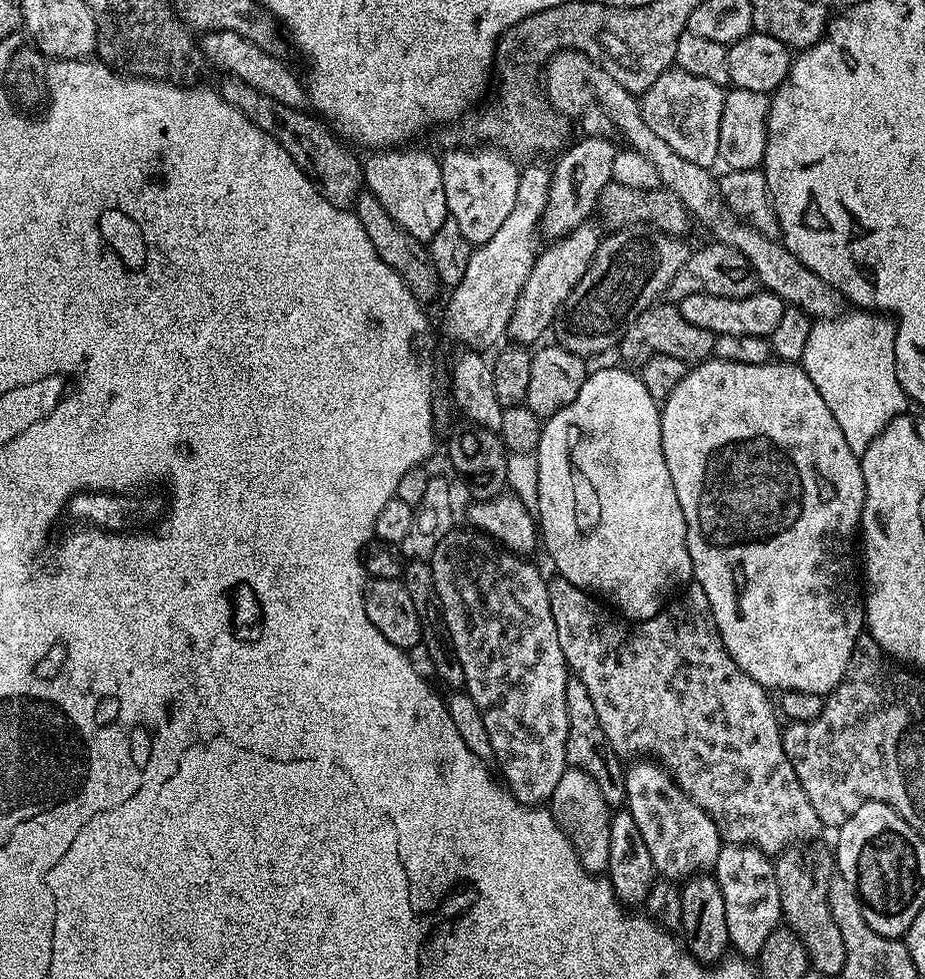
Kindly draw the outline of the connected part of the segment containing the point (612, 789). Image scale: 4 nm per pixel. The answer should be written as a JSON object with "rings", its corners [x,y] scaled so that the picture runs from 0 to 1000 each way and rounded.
{"rings":[[[621,688],[615,689],[612,697],[612,721],[614,722],[612,774],[615,781],[638,791],[638,795],[646,799],[646,807],[651,807],[651,815],[655,815],[657,822],[674,822],[676,781],[659,762],[655,746],[651,746],[651,737],[646,737],[646,725],[642,725],[642,716],[639,715],[634,700]]]}

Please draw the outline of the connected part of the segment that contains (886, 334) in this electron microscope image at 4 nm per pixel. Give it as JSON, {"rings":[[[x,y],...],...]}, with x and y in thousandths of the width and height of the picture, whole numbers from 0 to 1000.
{"rings":[[[917,317],[910,325],[881,328],[864,371],[928,467],[965,427],[978,424],[977,416],[983,416],[969,381],[969,328],[963,322]]]}

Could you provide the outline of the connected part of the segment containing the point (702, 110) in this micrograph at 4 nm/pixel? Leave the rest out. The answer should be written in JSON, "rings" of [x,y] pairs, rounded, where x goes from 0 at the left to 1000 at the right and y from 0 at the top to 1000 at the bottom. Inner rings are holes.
{"rings":[[[725,68],[718,74],[707,88],[703,88],[694,96],[692,111],[696,117],[698,129],[729,153],[742,165],[750,165],[750,170],[769,173],[778,162],[776,157],[776,129],[781,121],[781,104],[784,91],[779,87],[768,84],[768,80],[755,80],[755,76],[746,76],[733,68]]]}

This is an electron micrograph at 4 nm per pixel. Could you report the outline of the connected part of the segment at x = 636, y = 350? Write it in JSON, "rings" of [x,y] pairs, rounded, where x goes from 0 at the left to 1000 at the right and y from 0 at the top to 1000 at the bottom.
{"rings":[[[710,308],[694,317],[690,325],[685,325],[669,349],[668,361],[670,360],[672,367],[680,368],[675,370],[688,372],[683,374],[695,373],[704,364],[737,366],[737,370],[751,374],[771,363],[774,345],[773,339],[759,337],[759,333],[750,333],[750,329],[742,329],[730,309]]]}

